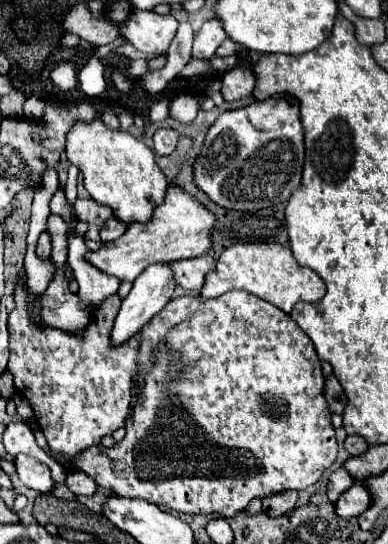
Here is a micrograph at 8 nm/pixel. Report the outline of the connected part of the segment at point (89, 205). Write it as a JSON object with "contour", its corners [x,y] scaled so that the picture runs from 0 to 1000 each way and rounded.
{"contour":[[[201,364],[191,375],[191,386],[201,393],[201,404],[216,404],[227,412],[253,412],[253,415],[263,415],[268,404],[278,404],[289,397],[289,382],[263,379],[237,364],[216,364],[216,368]]]}

